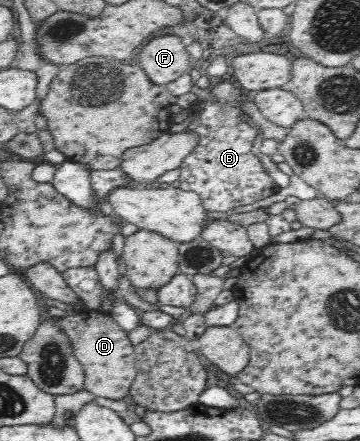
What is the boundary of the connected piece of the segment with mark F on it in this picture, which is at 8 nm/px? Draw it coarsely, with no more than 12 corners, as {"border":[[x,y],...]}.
{"border":[[177,35],[150,40],[135,57],[153,84],[194,65]]}

